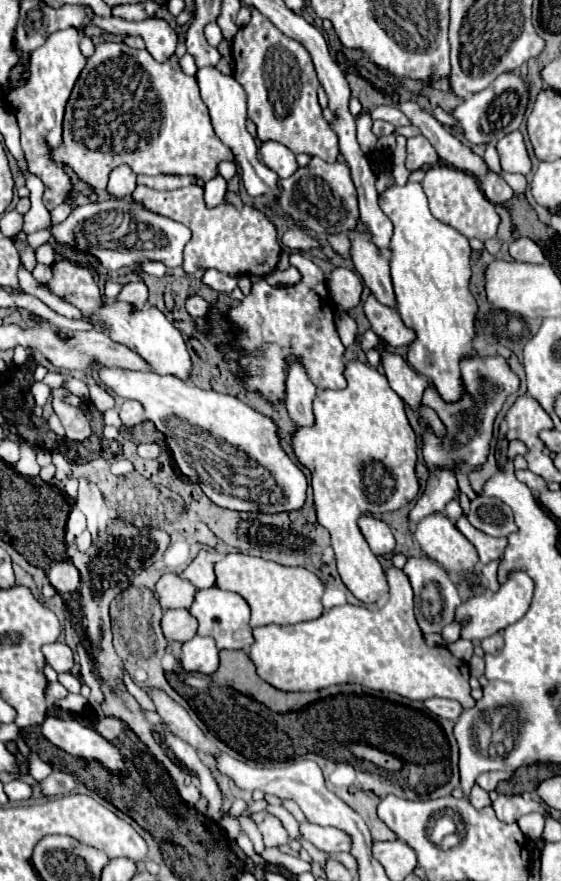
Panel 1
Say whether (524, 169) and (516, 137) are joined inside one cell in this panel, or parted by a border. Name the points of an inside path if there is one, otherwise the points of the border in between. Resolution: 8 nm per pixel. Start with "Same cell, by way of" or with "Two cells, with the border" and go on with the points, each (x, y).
Same cell, by way of (520, 153)

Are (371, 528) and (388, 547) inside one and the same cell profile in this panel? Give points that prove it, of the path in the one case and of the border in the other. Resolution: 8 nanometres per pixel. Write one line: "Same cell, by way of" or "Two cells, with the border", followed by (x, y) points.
Same cell, by way of (388, 546)

